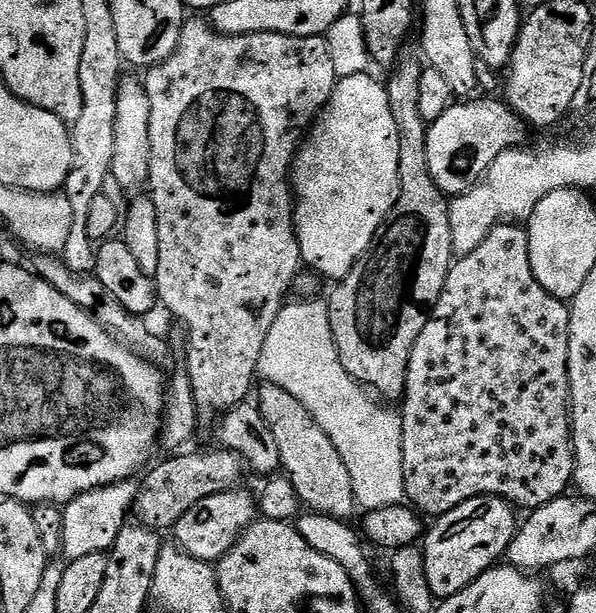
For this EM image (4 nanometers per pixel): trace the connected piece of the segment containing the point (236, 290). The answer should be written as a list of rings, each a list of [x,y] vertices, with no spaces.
[[[192,16],[184,23],[184,35],[180,37],[180,49],[172,55],[172,58],[163,62],[161,66],[153,67],[147,71],[148,78],[143,79],[146,92],[150,96],[152,103],[150,104],[150,142],[152,144],[152,164],[150,166],[150,197],[156,215],[158,216],[158,242],[160,244],[158,272],[154,279],[156,288],[156,296],[161,307],[165,306],[182,325],[188,329],[188,361],[186,367],[189,372],[190,382],[193,385],[194,400],[201,415],[216,414],[215,416],[223,415],[225,412],[232,409],[233,406],[239,406],[242,402],[249,401],[248,393],[252,390],[252,381],[258,378],[260,368],[260,357],[264,351],[266,338],[270,336],[270,328],[274,328],[274,322],[278,320],[281,310],[286,305],[286,299],[289,297],[288,289],[296,282],[296,277],[302,271],[302,263],[300,260],[300,245],[298,244],[298,236],[296,235],[296,224],[294,221],[294,190],[290,185],[290,175],[294,170],[294,163],[298,158],[298,151],[301,149],[302,143],[305,141],[306,135],[313,129],[314,123],[323,115],[325,106],[328,105],[332,94],[336,91],[336,83],[338,81],[334,72],[334,60],[330,60],[330,48],[328,47],[327,37],[321,36],[318,38],[295,38],[294,36],[282,36],[281,34],[251,34],[250,36],[230,37],[229,34],[219,34],[212,27],[211,21],[202,19],[200,16]]]

